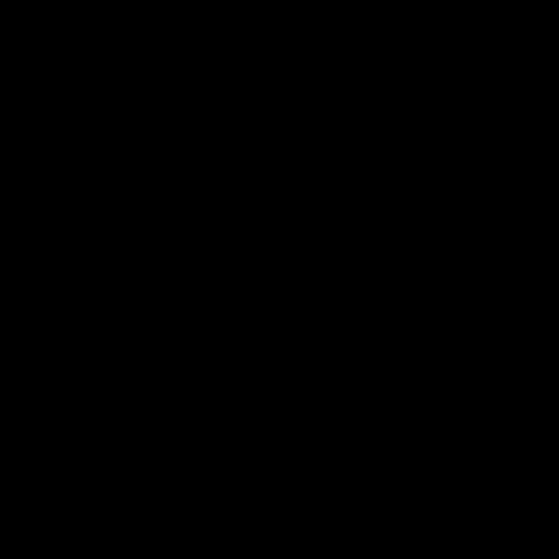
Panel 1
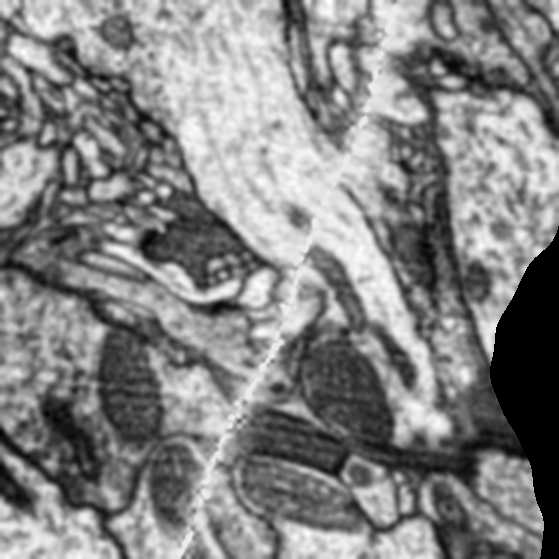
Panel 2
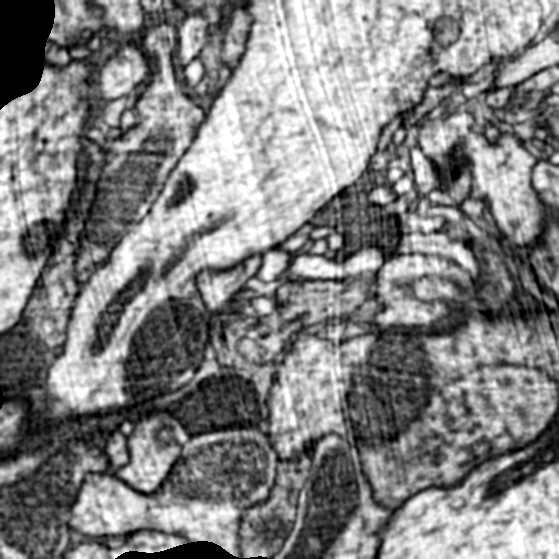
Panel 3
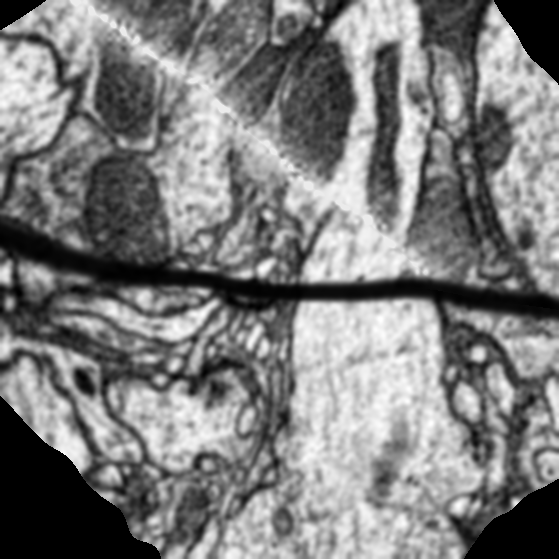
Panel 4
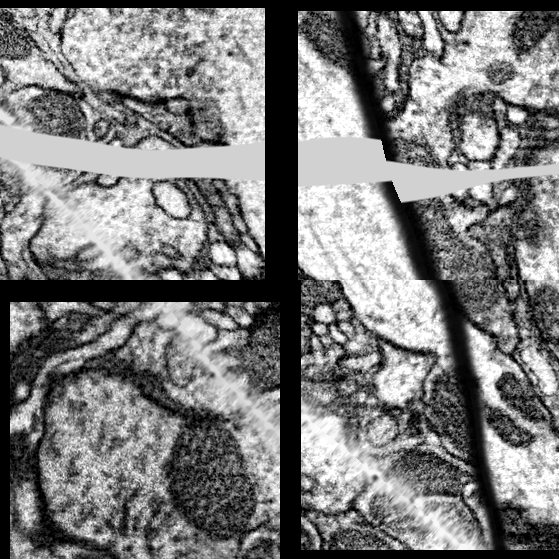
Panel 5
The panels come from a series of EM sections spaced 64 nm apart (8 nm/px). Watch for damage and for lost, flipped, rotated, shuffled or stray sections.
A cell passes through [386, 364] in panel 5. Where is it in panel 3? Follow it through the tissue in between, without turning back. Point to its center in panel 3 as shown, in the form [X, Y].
[220, 286]

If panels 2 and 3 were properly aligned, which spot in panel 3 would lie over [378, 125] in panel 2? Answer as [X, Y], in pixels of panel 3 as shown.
[146, 95]

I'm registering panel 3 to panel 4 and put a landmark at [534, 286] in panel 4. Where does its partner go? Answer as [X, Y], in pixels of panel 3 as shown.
[74, 116]

